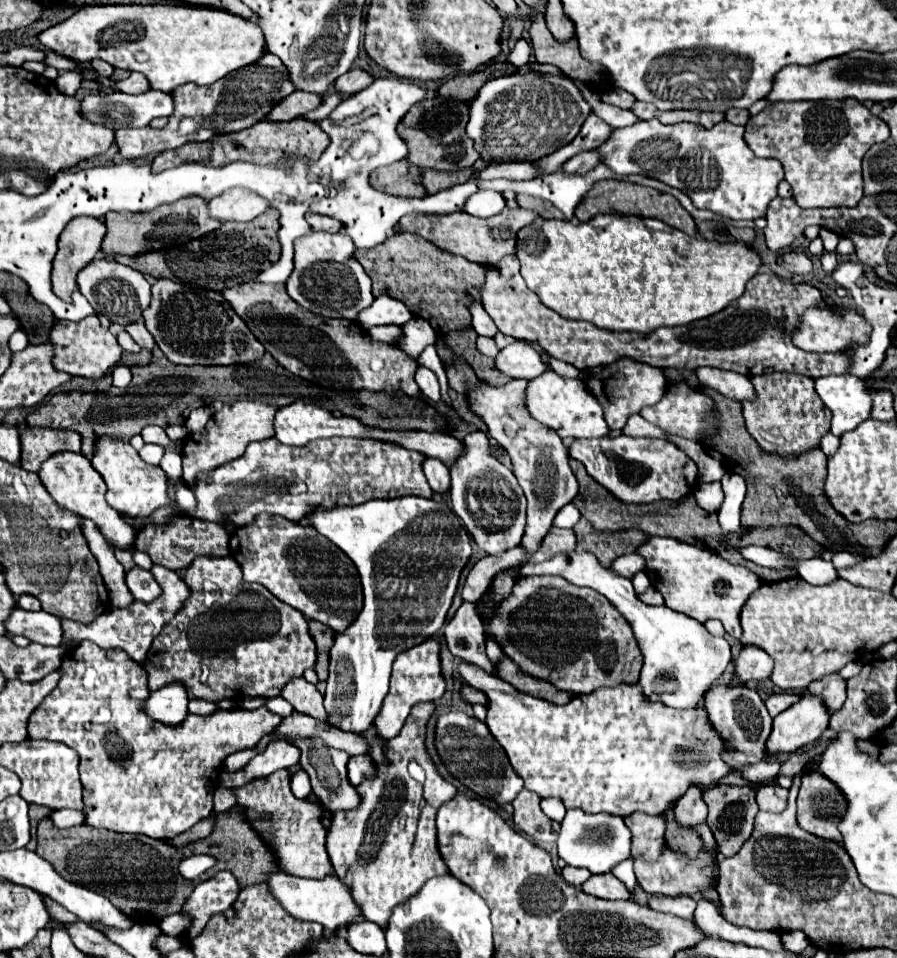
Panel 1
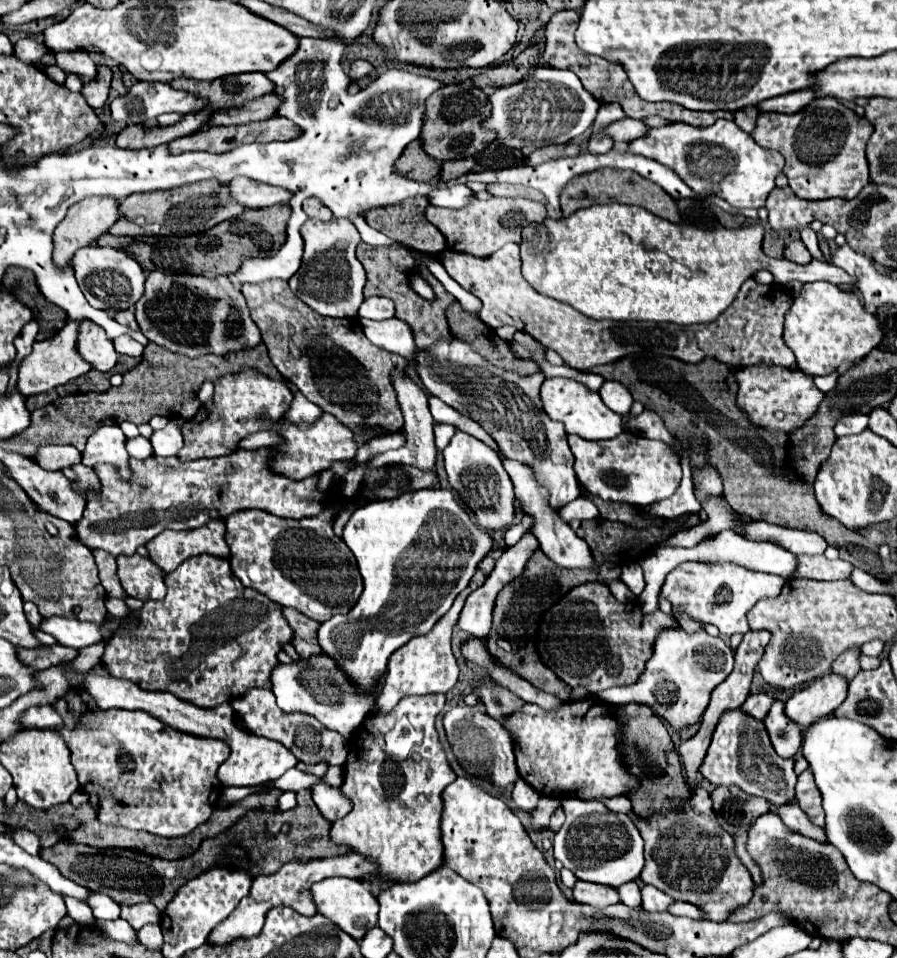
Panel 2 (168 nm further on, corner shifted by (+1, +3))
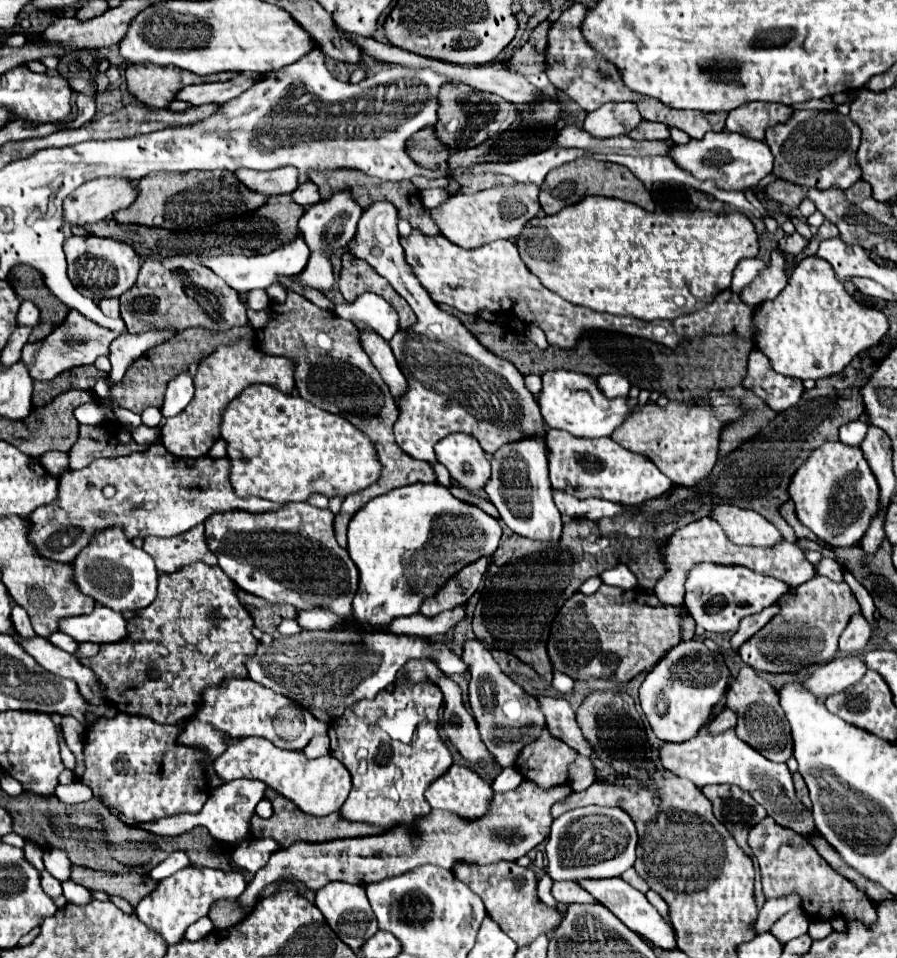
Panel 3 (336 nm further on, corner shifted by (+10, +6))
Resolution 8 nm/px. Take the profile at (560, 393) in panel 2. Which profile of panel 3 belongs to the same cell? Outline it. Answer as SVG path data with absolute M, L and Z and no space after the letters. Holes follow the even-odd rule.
M564 369L546 371L542 375L542 391L538 395L538 405L542 409L544 423L550 429L568 431L574 437L608 437L618 425L622 425L626 413L630 411L624 397L604 397L596 387L594 377Z

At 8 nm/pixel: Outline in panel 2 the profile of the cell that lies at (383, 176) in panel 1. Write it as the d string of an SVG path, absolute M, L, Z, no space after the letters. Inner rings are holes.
M413 140L397 162L397 172L411 180L423 180L437 186L441 178L441 162L427 156L427 152L421 148L421 140Z

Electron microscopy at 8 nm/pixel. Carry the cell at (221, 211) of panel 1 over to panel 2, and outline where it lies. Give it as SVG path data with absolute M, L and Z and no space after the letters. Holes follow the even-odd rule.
M235 178L229 182L231 188L231 196L245 204L247 208L265 208L265 206L273 206L273 204L283 204L291 200L291 192L287 192L285 188L279 186L271 186L271 184L263 184L251 178Z

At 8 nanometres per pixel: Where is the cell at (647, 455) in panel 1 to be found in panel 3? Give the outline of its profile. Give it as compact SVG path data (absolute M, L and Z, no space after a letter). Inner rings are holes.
M548 429L546 441L550 451L552 487L562 489L578 499L598 497L622 505L642 505L664 495L672 487L672 481L650 459L642 457L642 453L624 449L610 437L584 439L574 437L566 431Z

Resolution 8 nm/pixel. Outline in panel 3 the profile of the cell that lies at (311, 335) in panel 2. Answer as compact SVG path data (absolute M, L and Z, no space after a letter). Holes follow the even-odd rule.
M286 289L286 293L286 303L270 303L264 311L250 309L248 293L240 293L240 301L248 311L250 325L256 329L258 347L274 357L290 357L294 361L294 379L300 397L318 405L320 409L346 417L356 429L362 429L362 433L366 433L374 443L376 457L382 465L378 481L362 489L362 493L350 493L350 497L342 501L340 513L334 517L336 541L346 547L346 527L350 517L372 497L384 495L402 485L412 485L418 481L434 483L436 479L430 463L412 459L396 445L392 425L398 419L398 407L386 383L380 379L380 373L360 345L360 329L354 323L340 319L332 311L318 309L318 305L306 301L306 297L294 293L292 289Z

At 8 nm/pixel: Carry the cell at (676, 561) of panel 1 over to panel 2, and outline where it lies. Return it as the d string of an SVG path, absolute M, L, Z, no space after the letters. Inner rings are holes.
M683 562L679 568L669 572L661 594L671 600L673 606L683 608L689 616L699 618L705 624L713 624L721 634L745 634L749 628L747 612L761 600L781 594L785 580L775 574L747 570L737 564L703 564L703 562Z

